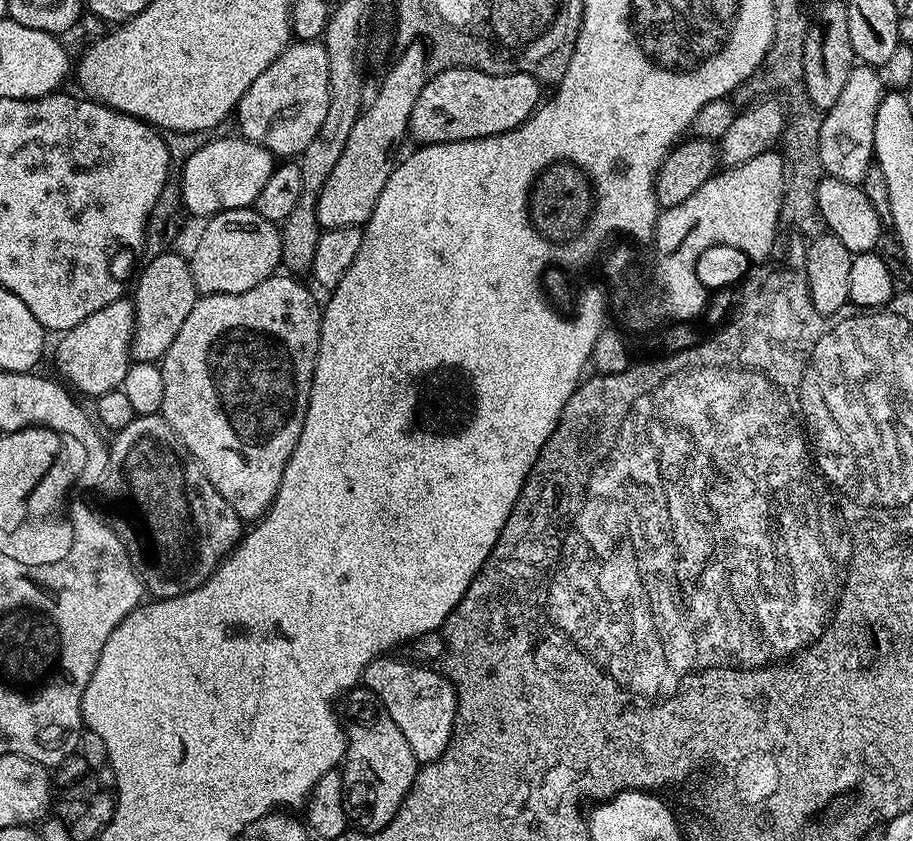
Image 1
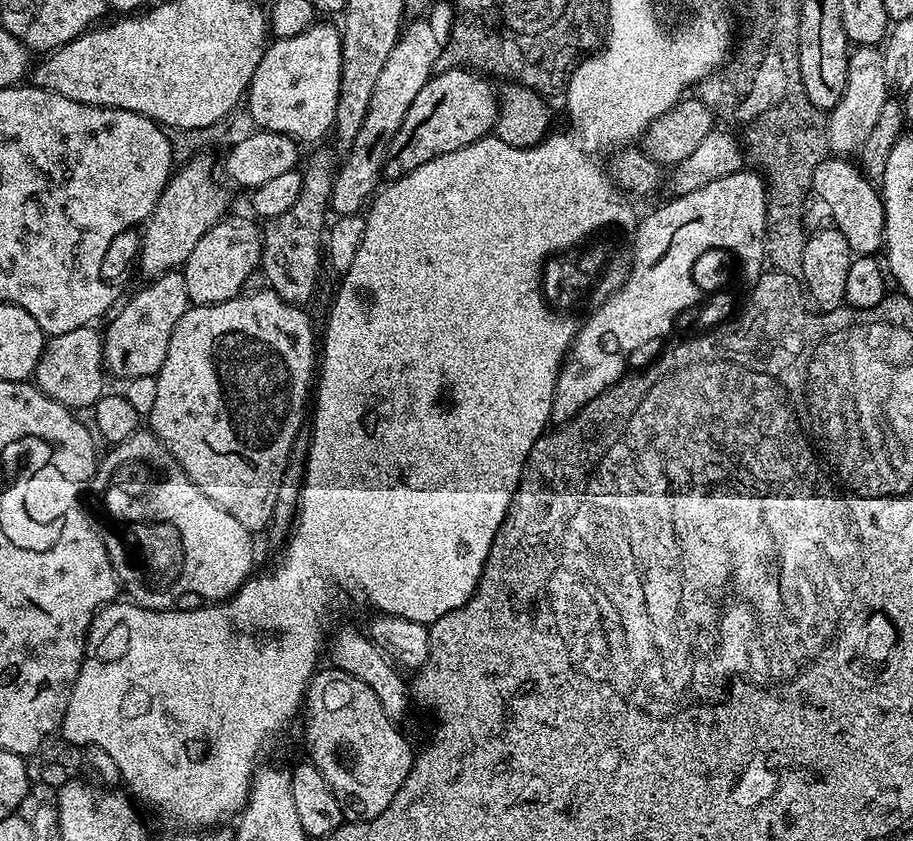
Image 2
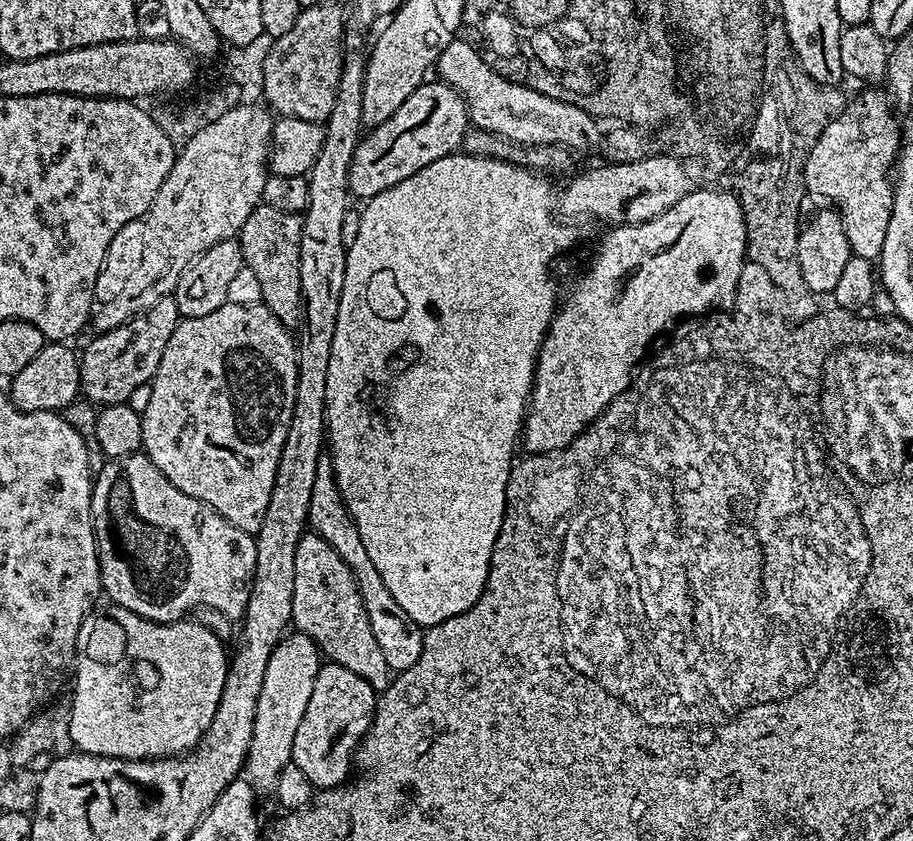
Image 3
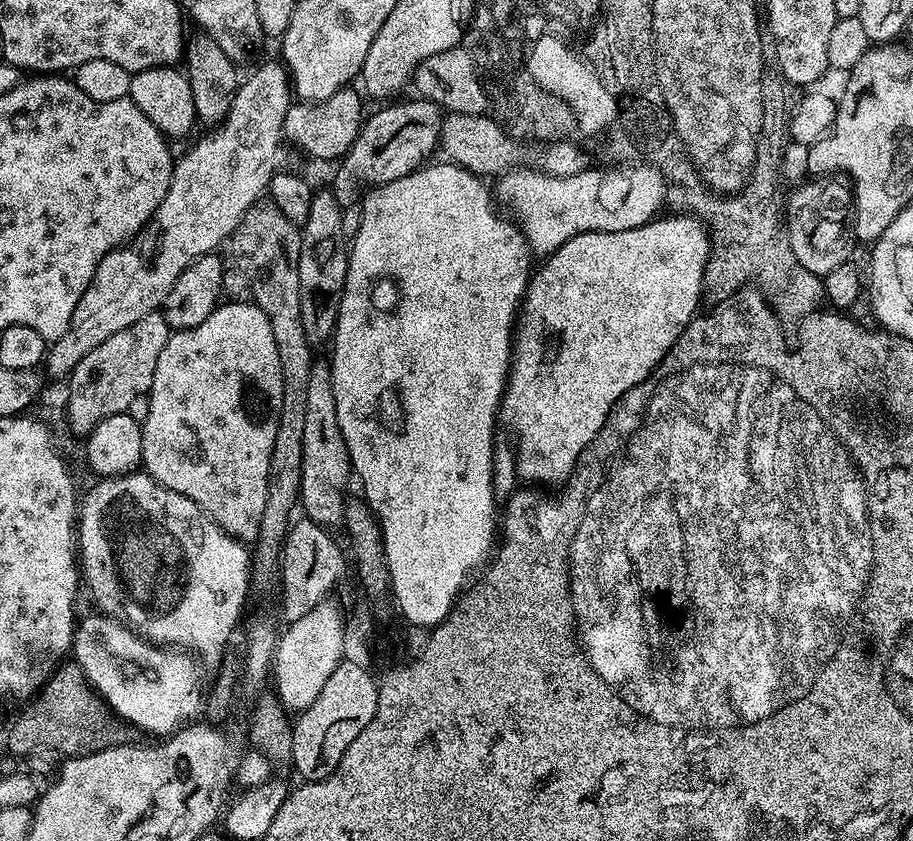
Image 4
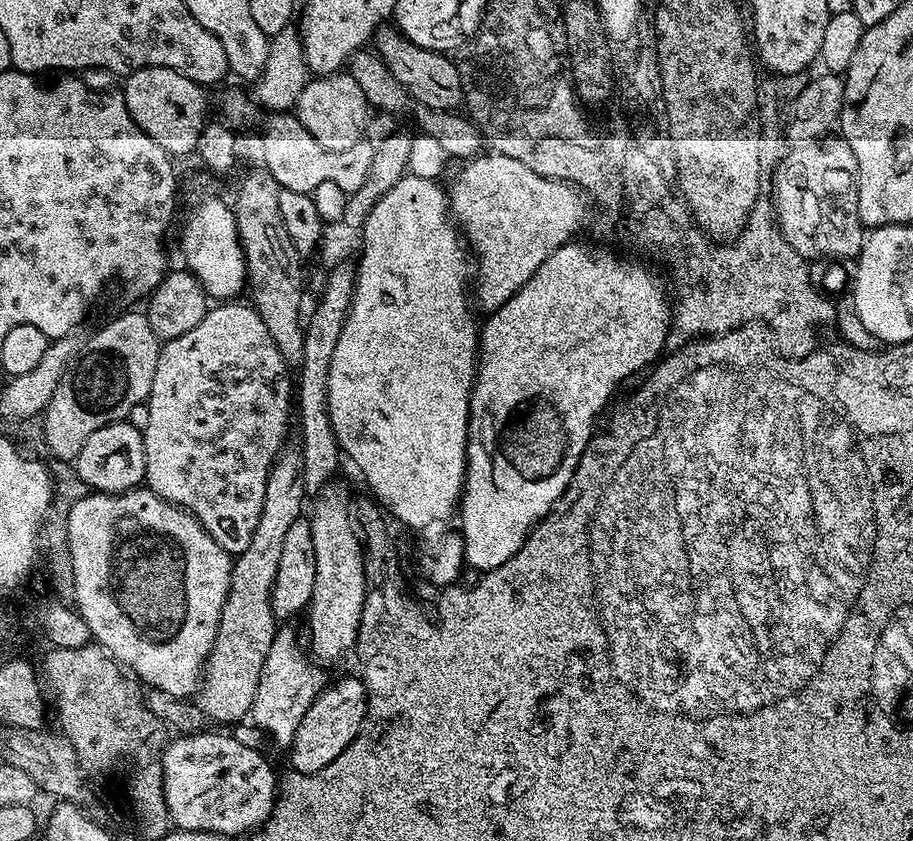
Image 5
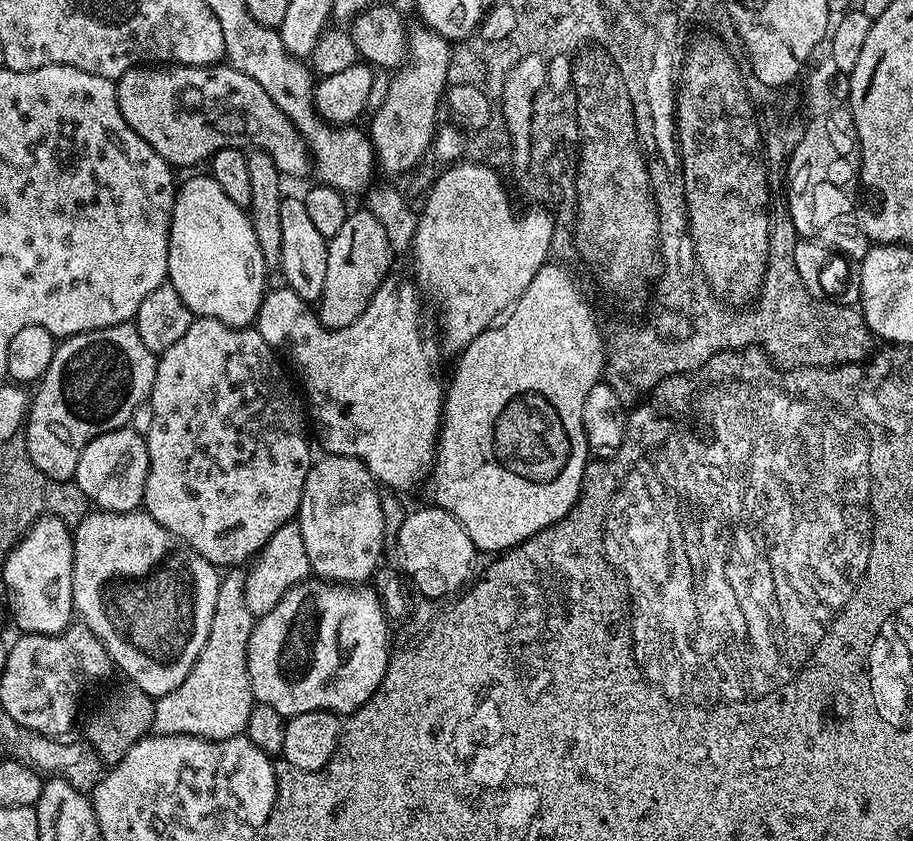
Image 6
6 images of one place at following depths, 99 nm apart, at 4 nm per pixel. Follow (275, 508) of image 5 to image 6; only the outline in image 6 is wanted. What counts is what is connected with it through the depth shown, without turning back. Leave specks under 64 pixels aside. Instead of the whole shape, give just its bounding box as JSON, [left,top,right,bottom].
[151,570,255,740]

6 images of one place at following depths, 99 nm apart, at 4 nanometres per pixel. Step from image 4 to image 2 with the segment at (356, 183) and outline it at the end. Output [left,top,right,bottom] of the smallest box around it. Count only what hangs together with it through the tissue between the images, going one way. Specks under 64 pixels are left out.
[383,66,498,181]

